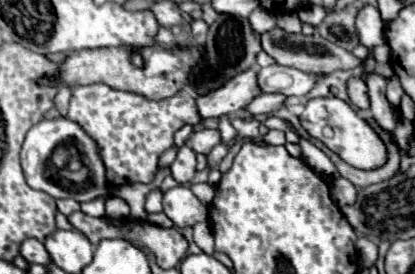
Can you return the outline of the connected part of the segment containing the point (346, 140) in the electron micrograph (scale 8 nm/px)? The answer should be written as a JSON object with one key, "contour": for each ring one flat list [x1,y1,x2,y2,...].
{"contour":[[314,98,306,104,306,110,300,114,302,126,310,136,324,142,332,152,336,152,344,162,360,170,378,170,388,162,388,150,378,132,356,114,356,110,340,98]]}

